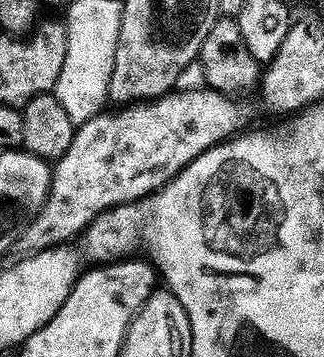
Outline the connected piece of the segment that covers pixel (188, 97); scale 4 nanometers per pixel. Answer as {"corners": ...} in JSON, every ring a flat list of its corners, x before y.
{"corners":[[208,87,170,91,163,97,156,97,154,101,114,108,114,113,102,111,76,126,71,147,67,147,65,154,52,166,47,199,37,216,22,229,16,248,28,255,72,242,103,211,156,193,200,153,207,151,212,145,229,140,246,128,245,113,233,101,236,100,230,94]]}

